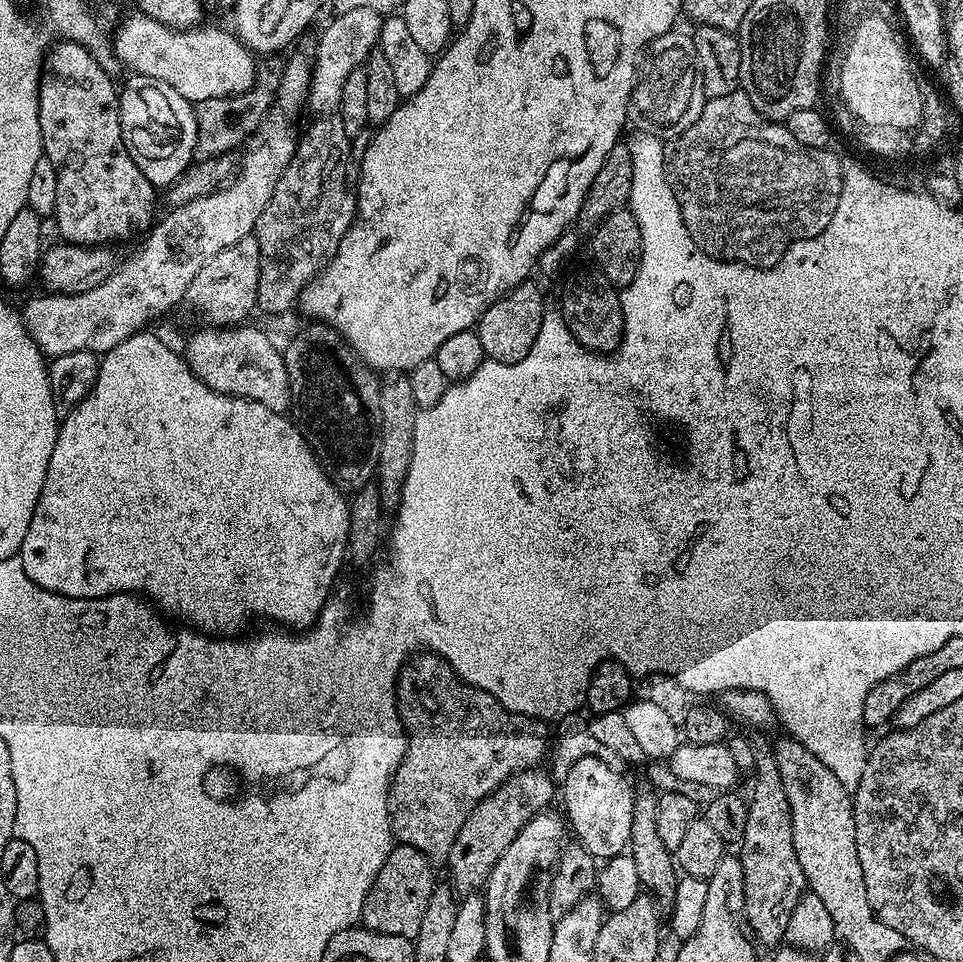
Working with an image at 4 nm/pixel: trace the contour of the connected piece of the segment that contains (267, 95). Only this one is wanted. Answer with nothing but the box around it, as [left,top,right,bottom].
[195,63,281,161]

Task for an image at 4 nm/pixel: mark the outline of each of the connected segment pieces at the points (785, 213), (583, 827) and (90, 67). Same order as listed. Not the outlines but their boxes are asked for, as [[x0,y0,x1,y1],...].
[[666,90,844,268],[562,756,637,862],[40,42,158,246]]

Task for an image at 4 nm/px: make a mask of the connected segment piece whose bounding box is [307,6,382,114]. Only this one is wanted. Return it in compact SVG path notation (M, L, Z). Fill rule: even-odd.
M345 7L346 10L341 16L336 16L324 28L324 33L320 36L320 41L316 44L316 52L314 51L314 63L312 65L312 85L308 91L309 109L313 108L313 113L328 114L333 110L339 109L340 99L342 98L342 90L346 86L346 78L354 71L361 67L365 62L364 59L373 51L377 51L380 42L380 25L382 16L377 9L374 8L353 8Z

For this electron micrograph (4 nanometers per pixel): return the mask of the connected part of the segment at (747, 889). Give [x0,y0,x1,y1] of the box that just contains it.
[738,730,806,945]

